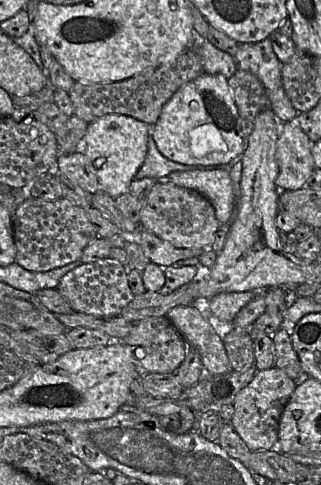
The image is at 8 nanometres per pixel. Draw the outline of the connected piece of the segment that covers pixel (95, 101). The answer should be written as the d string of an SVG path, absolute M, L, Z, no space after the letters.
M189 47L172 63L145 69L141 73L122 81L112 83L81 83L75 81L68 94L74 108L74 115L87 123L107 114L121 114L154 126L160 117L162 108L173 94L184 84L204 73L204 68L196 51Z

